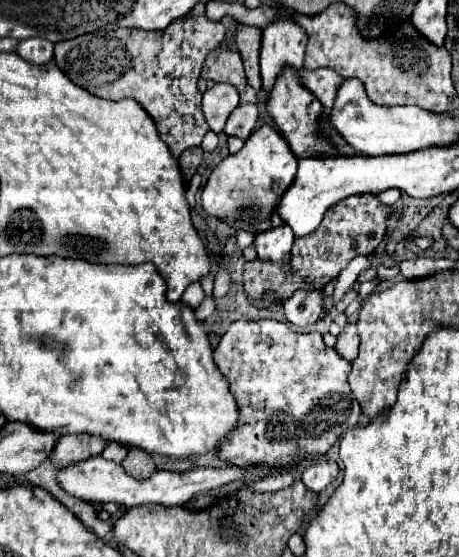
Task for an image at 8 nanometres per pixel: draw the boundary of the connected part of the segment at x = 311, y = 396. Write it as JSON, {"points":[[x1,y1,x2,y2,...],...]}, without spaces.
{"points":[[259,320,259,322,233,322,229,330,221,336,215,348,215,364,221,374,229,380,229,390,237,402,239,418,233,432,229,432,219,448,217,458,235,466,251,464,291,464,295,466,303,458,327,454,327,450,357,424,361,408,351,396,347,376,351,372,351,362,343,360,335,348,325,346,319,332,297,334,291,332,285,322]]}

